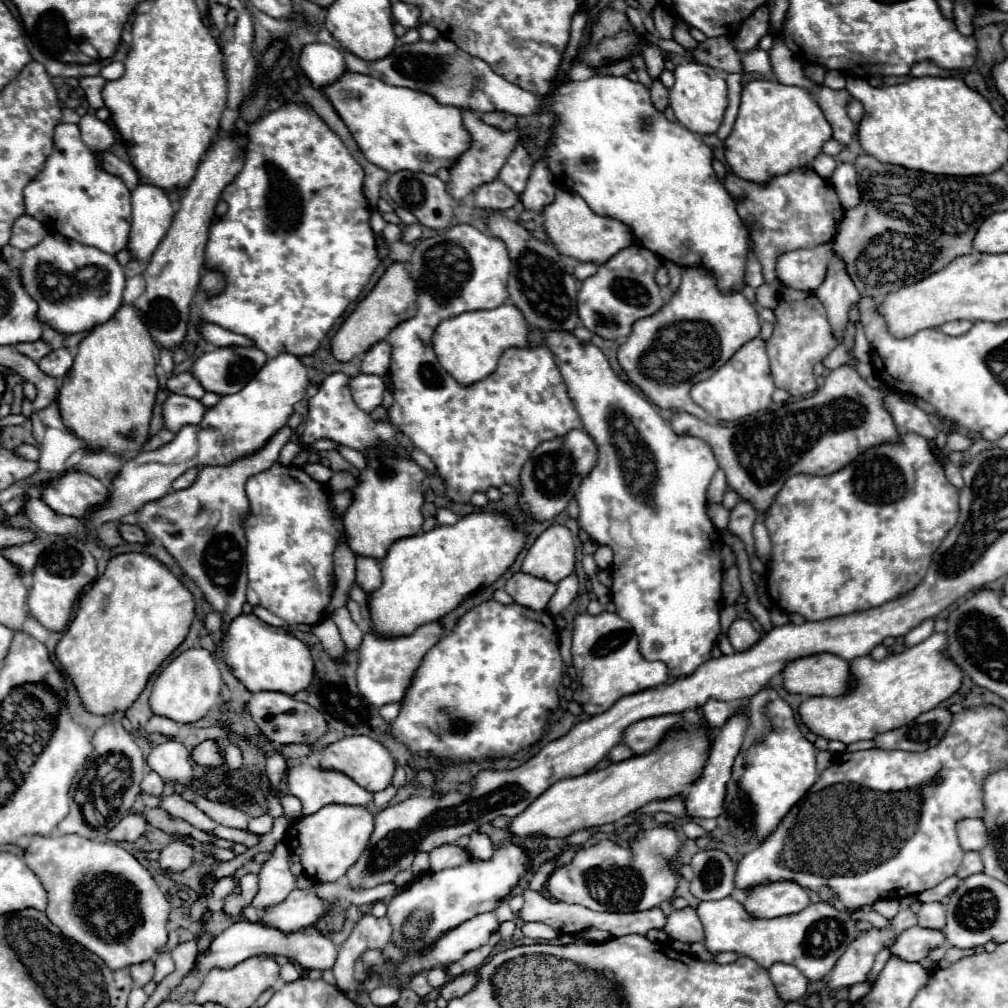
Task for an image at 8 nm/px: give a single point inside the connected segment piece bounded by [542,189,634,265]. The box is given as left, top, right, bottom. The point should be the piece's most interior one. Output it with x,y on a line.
575,230

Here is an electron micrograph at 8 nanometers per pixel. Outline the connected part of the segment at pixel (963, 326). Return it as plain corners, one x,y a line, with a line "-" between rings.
950,321
950,323
944,323
940,331
946,335
964,335
970,327
972,327
972,321

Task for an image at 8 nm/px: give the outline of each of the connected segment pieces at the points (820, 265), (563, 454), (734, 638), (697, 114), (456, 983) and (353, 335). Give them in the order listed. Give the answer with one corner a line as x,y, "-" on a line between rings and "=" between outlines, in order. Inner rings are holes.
834,241
816,245
812,249
798,249
778,259
778,279
788,287
814,293
826,279
828,261
834,255
=
572,429
558,439
550,439
540,443
526,461
522,469
522,493
520,505
524,511
532,515
536,521
552,521
558,513
562,513
582,479
590,475
590,471
598,463
598,445
584,429
=
736,619
730,625
728,639
736,651
748,651
760,641
760,633
754,629
754,625
748,619
=
700,63
678,65
674,71
674,77
676,77
676,83
670,89
670,107
674,111
676,121
682,123
688,131
694,131
698,135
716,133
724,119
724,111
728,107
726,81
712,67
706,67
=
470,971
470,973
464,973
456,979
452,979
450,983
446,983
442,989
440,989
440,995
448,1001
452,999
458,999
458,997
464,997
466,993
470,993
476,985
478,985
478,973
476,971
=
392,263
382,279
376,283
376,287
358,303
358,307
346,317
338,333
334,335
330,343
330,353
334,355
336,361
348,363
354,357
362,355
364,351
370,349
370,345
382,341
398,323
414,317
416,311
416,291
414,291
414,281
410,279
410,273
404,263

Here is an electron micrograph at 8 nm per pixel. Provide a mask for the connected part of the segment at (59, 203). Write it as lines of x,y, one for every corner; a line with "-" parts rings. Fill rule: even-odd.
60,123
54,129
54,149
42,171
24,189
26,215
38,219
52,233
96,247
108,255
116,255
128,245
132,217
130,195
130,189
120,177
100,167
96,153
84,145
80,127
74,123

